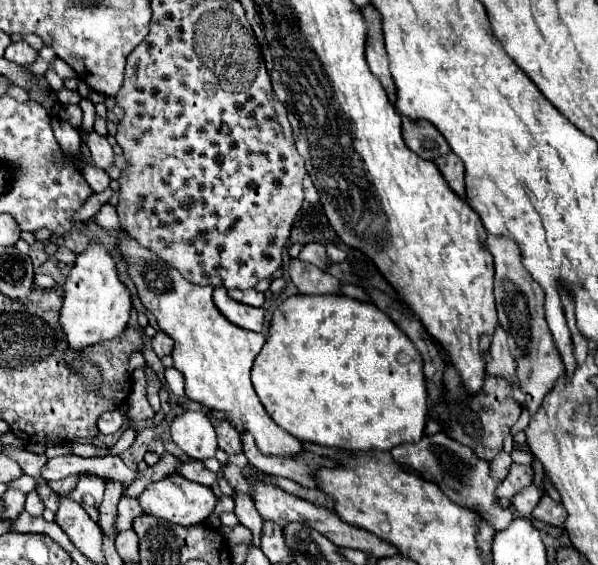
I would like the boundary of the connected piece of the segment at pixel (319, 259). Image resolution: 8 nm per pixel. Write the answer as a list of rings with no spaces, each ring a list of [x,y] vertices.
[[[306,244],[298,256],[304,262],[310,262],[314,266],[318,266],[320,270],[326,270],[330,264],[330,258],[326,254],[326,248],[322,244]]]

